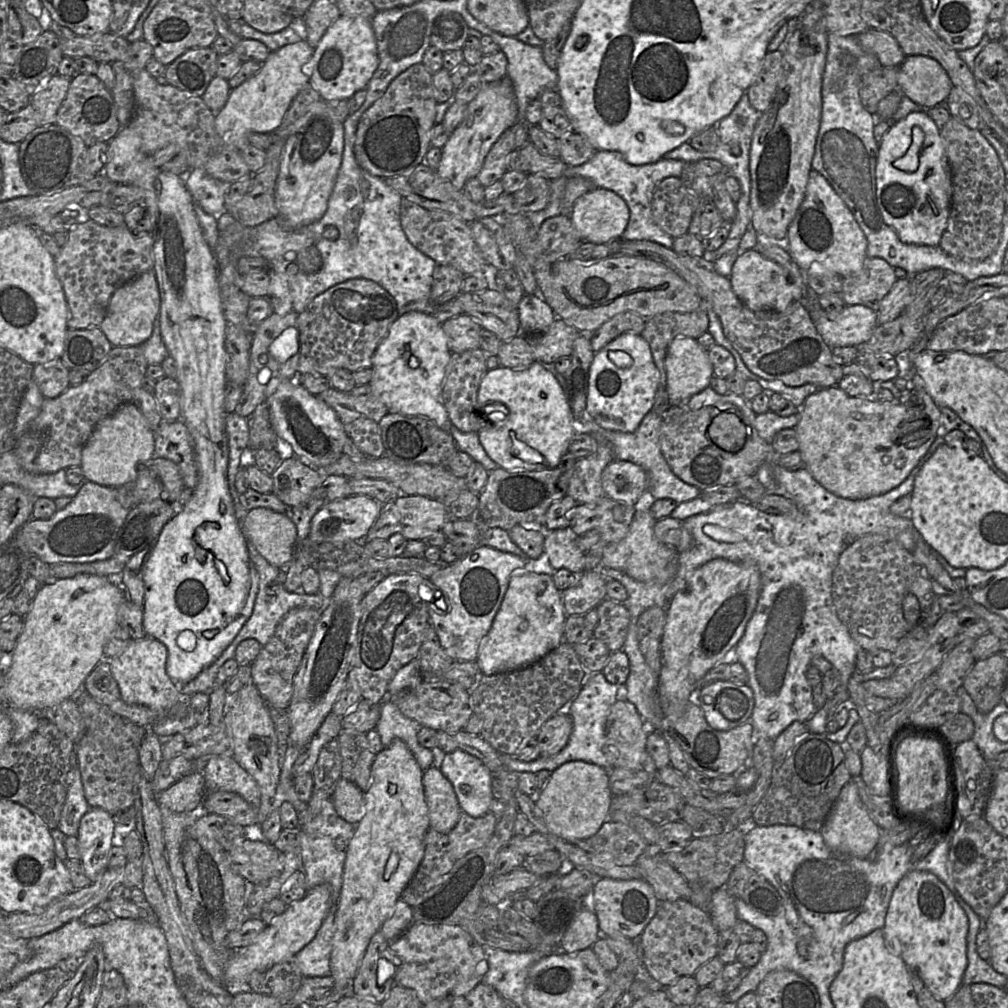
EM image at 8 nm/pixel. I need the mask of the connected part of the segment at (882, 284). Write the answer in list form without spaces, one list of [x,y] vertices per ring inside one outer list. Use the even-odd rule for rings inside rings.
[[[866,257],[860,271],[844,277],[840,296],[846,306],[863,305],[878,311],[882,299],[890,292],[897,278],[894,274],[894,268],[885,260],[878,257]]]

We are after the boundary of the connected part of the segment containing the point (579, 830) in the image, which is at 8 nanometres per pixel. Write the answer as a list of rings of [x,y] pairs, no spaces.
[[[570,761],[551,772],[545,787],[535,797],[549,831],[565,840],[586,840],[595,835],[611,812],[612,792],[609,788],[608,770],[584,761]]]

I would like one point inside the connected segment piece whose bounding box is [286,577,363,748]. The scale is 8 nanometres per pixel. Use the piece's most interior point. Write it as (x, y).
(324, 667)

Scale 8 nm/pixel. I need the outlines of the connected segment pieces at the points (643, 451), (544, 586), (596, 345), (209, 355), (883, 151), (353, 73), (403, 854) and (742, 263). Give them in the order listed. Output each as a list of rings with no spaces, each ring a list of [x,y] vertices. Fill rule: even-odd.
[[[650,411],[645,415],[639,427],[634,432],[620,432],[604,429],[585,413],[583,417],[575,419],[581,422],[581,432],[600,434],[611,446],[614,459],[630,461],[642,467],[648,477],[648,489],[655,499],[672,499],[677,504],[690,501],[701,495],[701,491],[682,481],[671,470],[660,449],[660,428],[663,416]]]
[[[527,572],[513,576],[492,626],[483,638],[476,659],[485,676],[510,672],[535,663],[563,642],[567,617],[561,592],[555,588],[552,573]]]
[[[627,311],[613,316],[596,331],[587,333],[594,352],[601,350],[610,341],[623,333],[641,335],[646,319],[635,312]]]
[[[129,126],[122,127],[118,134],[111,141],[109,141],[103,173],[115,183],[123,185],[134,185],[141,188],[145,193],[144,205],[151,215],[153,225],[153,270],[156,276],[160,293],[160,308],[158,315],[160,331],[169,355],[174,359],[176,363],[176,381],[181,387],[181,419],[186,425],[193,439],[196,462],[198,465],[198,483],[196,488],[193,490],[191,499],[183,507],[182,512],[174,516],[162,528],[155,544],[153,545],[153,550],[146,562],[143,574],[143,628],[147,636],[150,636],[165,645],[167,649],[166,673],[172,681],[174,681],[178,685],[183,685],[195,678],[203,669],[212,664],[233,641],[242,626],[252,614],[259,585],[258,573],[249,558],[247,538],[244,534],[242,525],[239,523],[236,517],[234,503],[229,492],[227,481],[229,449],[225,427],[227,413],[224,408],[226,388],[226,351],[224,345],[227,320],[224,316],[220,297],[217,260],[214,252],[211,250],[207,241],[205,240],[202,228],[199,225],[193,207],[193,197],[184,184],[185,176],[178,176],[171,172],[164,172],[156,168],[152,163],[151,156],[146,155],[141,151],[141,140],[138,134]]]
[[[924,111],[911,112],[884,134],[876,162],[876,196],[883,221],[907,244],[938,246],[952,201],[951,173],[939,130]]]
[[[340,15],[325,31],[323,37],[314,48],[310,60],[309,83],[321,99],[326,102],[348,100],[357,91],[365,89],[379,64],[379,56],[371,19],[364,16]]]
[[[394,739],[391,744],[375,755],[371,768],[371,784],[364,793],[365,812],[355,827],[344,863],[342,887],[335,913],[332,950],[330,954],[331,976],[334,989],[347,990],[351,987],[367,946],[372,936],[391,916],[396,901],[415,874],[424,856],[425,834],[430,827],[428,806],[422,783],[423,770],[413,754],[401,739]]]
[[[756,249],[737,256],[729,278],[734,293],[752,311],[784,312],[793,303],[803,303],[804,300],[804,288],[794,281],[789,272]]]

